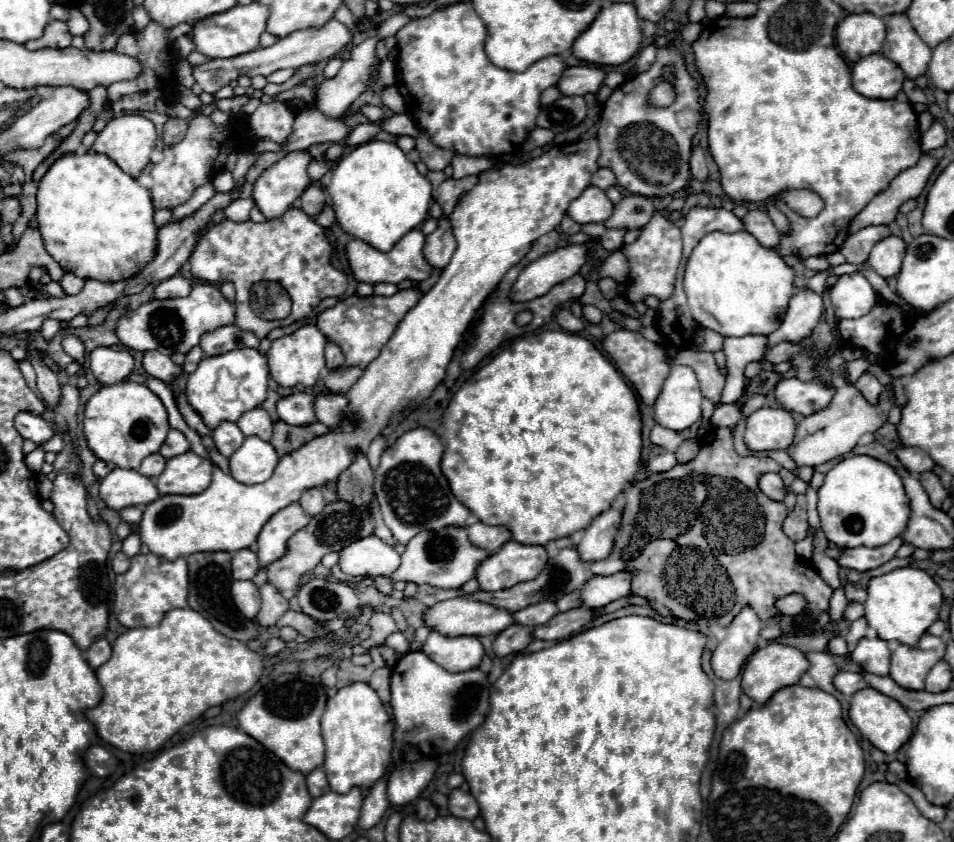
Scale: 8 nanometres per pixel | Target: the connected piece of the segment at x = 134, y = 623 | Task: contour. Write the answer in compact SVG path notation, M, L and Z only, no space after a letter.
M138 554L132 558L130 570L116 578L114 616L126 628L158 626L166 612L188 606L188 564L186 558L174 562L160 560L156 554Z

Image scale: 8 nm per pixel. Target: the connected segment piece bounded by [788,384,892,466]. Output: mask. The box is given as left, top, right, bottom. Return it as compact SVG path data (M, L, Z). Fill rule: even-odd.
M844 384L842 388L836 390L828 408L822 408L820 412L806 416L798 424L796 436L794 436L792 446L788 448L788 454L796 460L798 466L818 466L828 460L834 460L834 458L850 452L864 434L876 432L886 422L886 414L890 410L890 404L892 402L890 402L888 394L884 392L880 396L880 404L870 406L852 384Z

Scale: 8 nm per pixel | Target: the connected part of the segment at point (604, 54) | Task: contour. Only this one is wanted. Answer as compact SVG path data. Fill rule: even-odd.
M610 4L610 6L604 6L598 12L598 16L594 18L594 22L574 40L572 54L578 60L590 62L590 64L600 64L600 66L606 66L606 64L612 64L612 66L624 64L640 48L640 42L642 42L640 24L642 22L640 22L640 18L636 14L634 4Z

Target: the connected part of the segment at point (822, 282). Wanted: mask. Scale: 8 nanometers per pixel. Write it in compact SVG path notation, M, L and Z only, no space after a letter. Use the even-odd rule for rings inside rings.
M822 270L822 272L816 272L810 280L808 280L808 288L810 290L814 290L814 292L818 292L818 294L822 294L824 292L824 286L826 286L826 280L828 280L828 276L830 276L830 270Z

